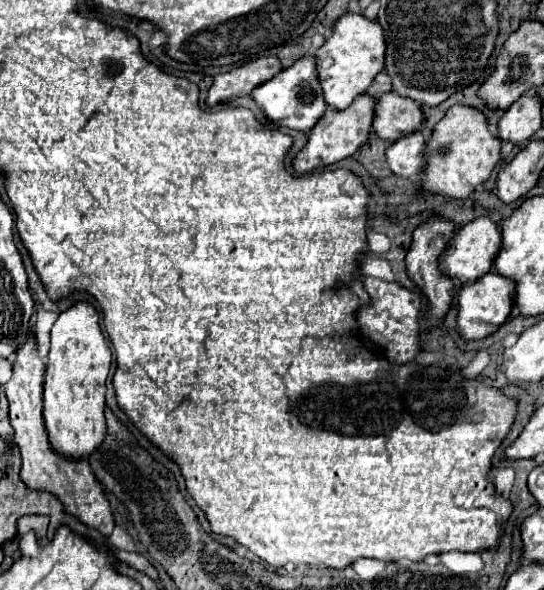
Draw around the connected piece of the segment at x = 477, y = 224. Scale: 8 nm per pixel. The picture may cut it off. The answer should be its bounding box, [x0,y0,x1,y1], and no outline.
[440,216,502,284]

